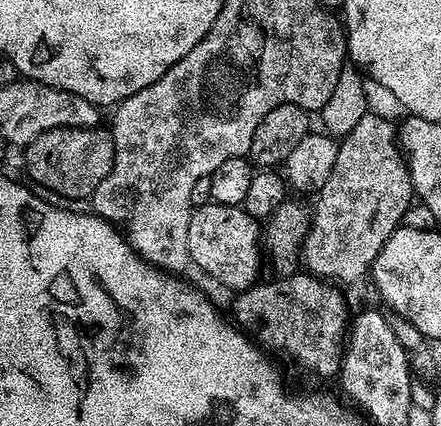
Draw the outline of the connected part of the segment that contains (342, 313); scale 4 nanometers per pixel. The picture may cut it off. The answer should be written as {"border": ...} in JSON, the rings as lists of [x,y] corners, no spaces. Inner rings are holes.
{"border":[[[288,272],[283,276],[276,276],[273,282],[264,282],[265,280],[257,281],[255,286],[249,286],[246,290],[241,290],[235,295],[236,303],[232,306],[231,317],[234,319],[235,325],[239,329],[243,330],[245,334],[251,336],[265,351],[273,352],[272,350],[277,350],[280,354],[289,354],[298,365],[304,370],[313,370],[316,374],[332,374],[335,375],[340,369],[340,359],[342,357],[342,347],[346,341],[346,331],[350,325],[350,313],[344,307],[344,298],[339,294],[337,287],[333,283],[323,279],[318,278],[314,274],[307,272]]]}

